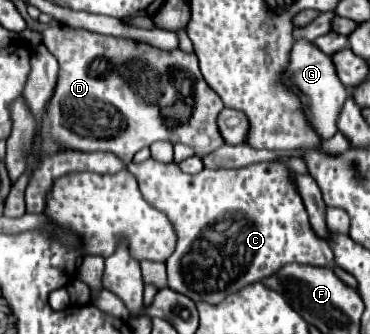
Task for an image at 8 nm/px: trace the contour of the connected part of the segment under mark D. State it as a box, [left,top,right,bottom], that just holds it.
[41,21,225,165]

